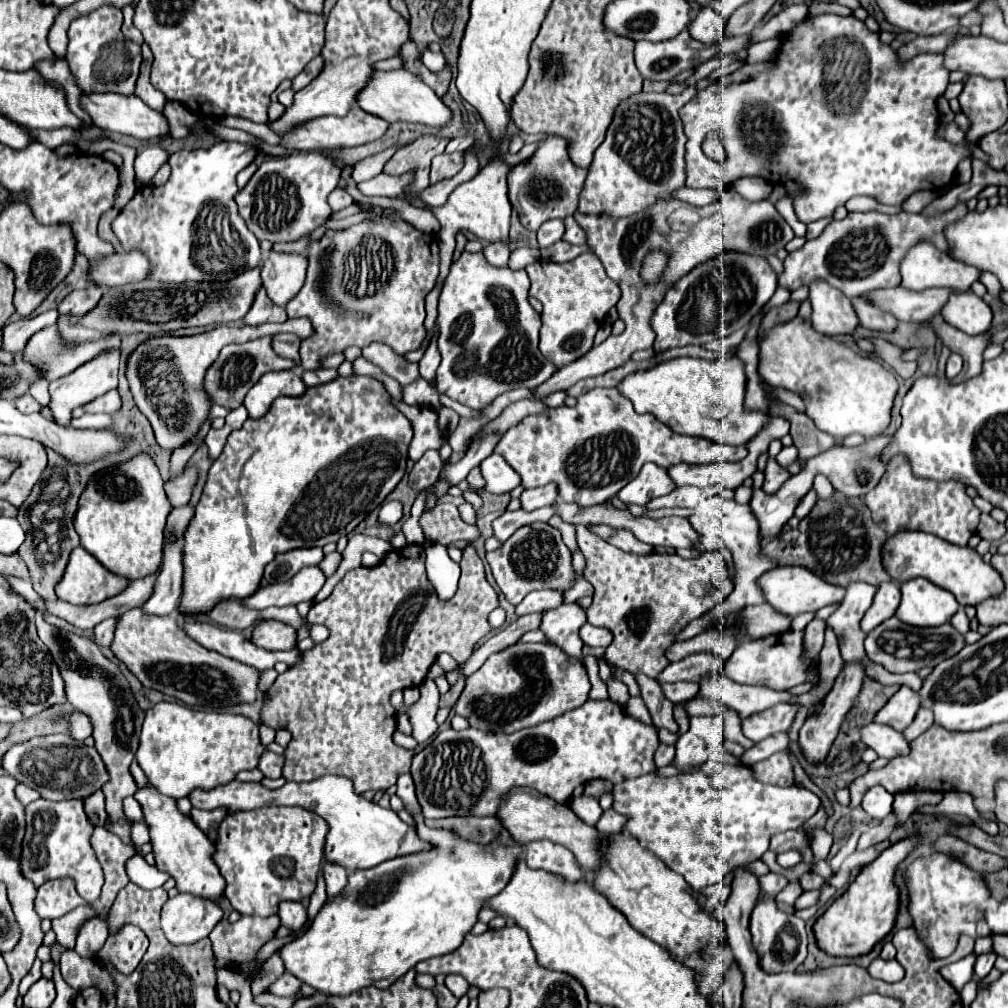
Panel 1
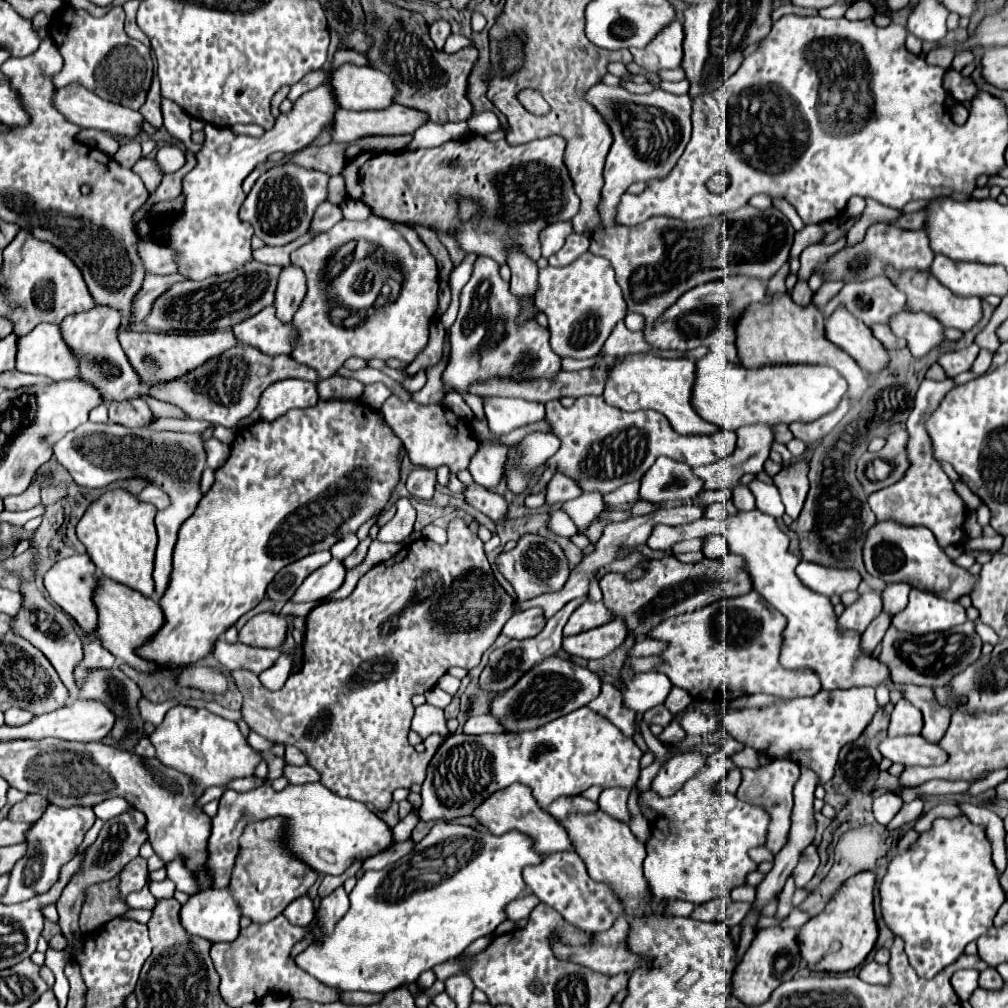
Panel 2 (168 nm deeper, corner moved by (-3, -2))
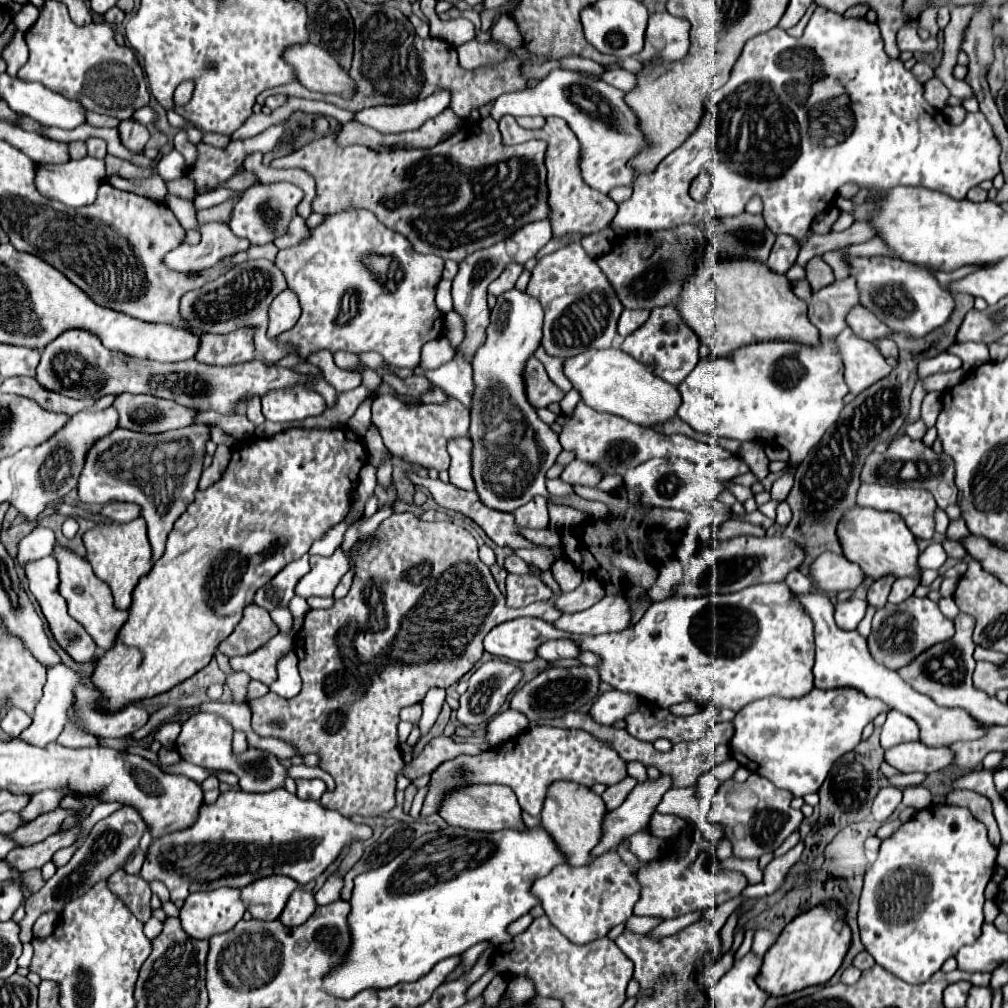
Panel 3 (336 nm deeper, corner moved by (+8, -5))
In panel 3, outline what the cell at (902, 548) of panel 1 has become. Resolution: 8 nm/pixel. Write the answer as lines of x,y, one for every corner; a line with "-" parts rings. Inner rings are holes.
853,506
845,512
841,522
837,524
837,538
843,548
843,556
855,564
873,580
895,574
897,578
915,576
919,572
917,566
917,544
915,536
905,528
905,522
895,512
877,512
873,508

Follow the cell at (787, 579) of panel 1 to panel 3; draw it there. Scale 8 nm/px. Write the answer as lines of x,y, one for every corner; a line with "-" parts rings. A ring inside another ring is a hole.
825,552
813,564
811,572
815,584
825,592
841,592
841,590
855,590
867,576
857,568
857,564
845,560
845,556

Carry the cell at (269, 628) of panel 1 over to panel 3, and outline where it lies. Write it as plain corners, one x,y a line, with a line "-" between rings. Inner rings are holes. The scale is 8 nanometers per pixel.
247,604
243,620
237,624
233,634
219,644
219,652
227,658
247,656
267,644
275,634
279,634
279,628
271,620
269,612
257,604

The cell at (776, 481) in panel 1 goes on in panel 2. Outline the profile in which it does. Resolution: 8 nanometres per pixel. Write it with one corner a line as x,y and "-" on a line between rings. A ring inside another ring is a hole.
804,459
788,465
786,469
782,469
778,475
774,475
774,485
778,487
780,495
782,495
782,503
786,507
786,513
792,519
798,519
810,483
808,483
808,473
804,471

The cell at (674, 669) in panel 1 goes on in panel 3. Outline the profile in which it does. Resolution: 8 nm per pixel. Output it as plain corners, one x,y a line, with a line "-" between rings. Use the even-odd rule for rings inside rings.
605,692
601,694
593,706
589,708
589,716
597,722
597,724
615,724
617,720
625,718
625,712
629,712
629,708
633,708
633,700
637,700
637,696
629,696
627,692

